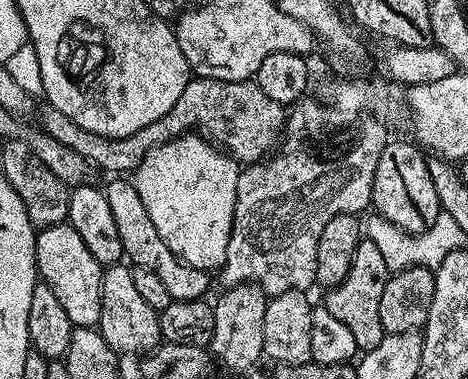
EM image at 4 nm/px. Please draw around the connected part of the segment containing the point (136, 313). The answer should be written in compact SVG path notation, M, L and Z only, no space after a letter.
M124 262L110 263L103 270L101 308L97 327L103 341L107 341L107 345L111 345L111 349L121 357L143 356L149 351L154 351L163 342L161 316L155 309L151 309L151 305L147 305L147 300L137 292L132 270Z

